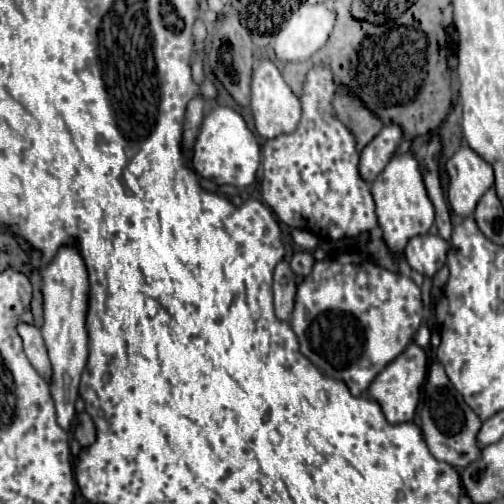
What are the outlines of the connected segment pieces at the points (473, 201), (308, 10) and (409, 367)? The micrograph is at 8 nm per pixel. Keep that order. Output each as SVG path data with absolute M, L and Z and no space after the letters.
M462 146L446 164L450 184L448 202L456 216L466 218L474 212L478 200L494 184L494 172L472 148Z
M328 2L320 4L302 4L298 10L292 12L292 16L284 22L280 32L274 40L274 52L278 62L306 62L312 54L316 54L324 42L328 40L332 26L334 26L334 12L328 8Z
M412 342L398 358L394 358L372 380L372 386L368 388L368 396L380 404L388 424L402 424L402 422L410 422L414 418L418 398L420 398L420 386L422 386L422 382L426 378L426 368L428 368L428 358L426 358L424 348L420 348L420 346L416 346Z

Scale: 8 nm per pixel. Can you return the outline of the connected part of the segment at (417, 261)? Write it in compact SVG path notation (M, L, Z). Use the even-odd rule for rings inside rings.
M424 234L424 236L414 236L408 242L404 256L412 270L432 278L446 264L446 256L450 248L452 244L448 240L442 240L440 236Z

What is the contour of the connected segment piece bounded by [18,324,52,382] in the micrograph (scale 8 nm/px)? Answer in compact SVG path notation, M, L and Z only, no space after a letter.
M20 324L18 326L18 334L24 340L24 352L26 352L28 360L30 360L30 364L36 368L36 372L46 382L50 382L52 380L52 364L48 360L46 346L44 346L40 330L36 326L30 326L30 324Z

